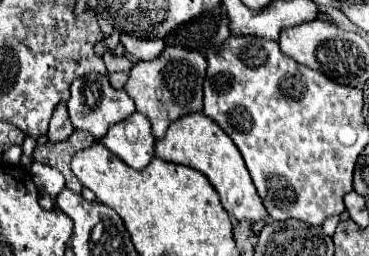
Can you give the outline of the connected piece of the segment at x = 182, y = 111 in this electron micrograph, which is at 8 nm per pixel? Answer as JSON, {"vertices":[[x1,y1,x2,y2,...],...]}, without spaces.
{"vertices":[[167,45,163,53,153,61,137,61,131,67,129,79,125,83,127,95,135,101,135,107,139,113,145,113,151,121,151,131,157,135,155,139,161,139,167,131,167,127,187,115,201,111,203,107,203,79,205,79,207,61,203,53,195,49,185,49,179,45]]}

